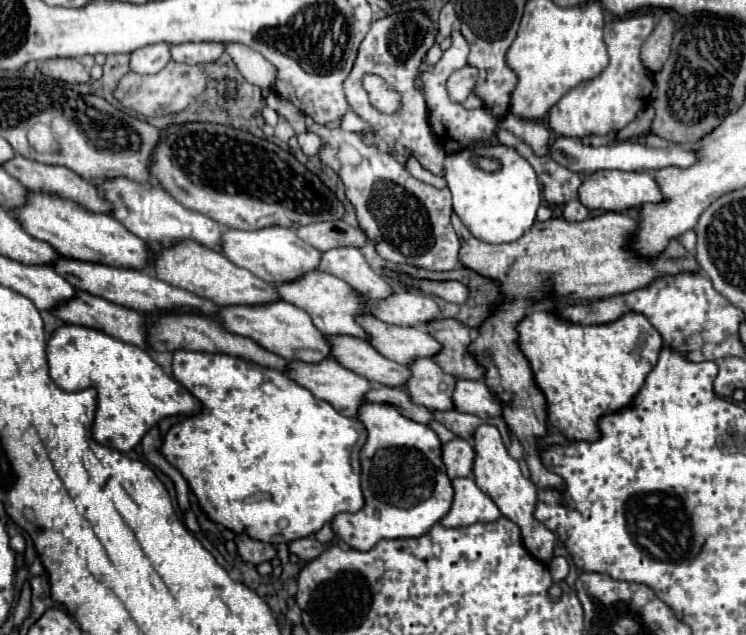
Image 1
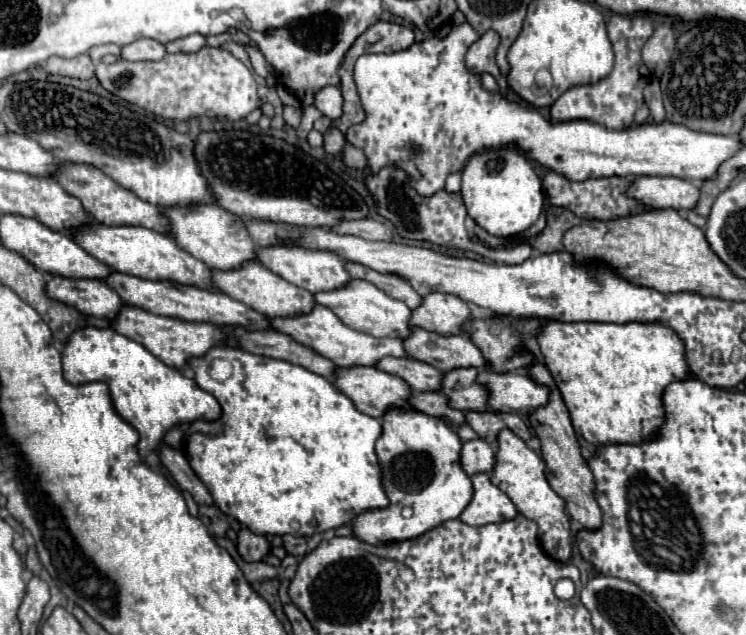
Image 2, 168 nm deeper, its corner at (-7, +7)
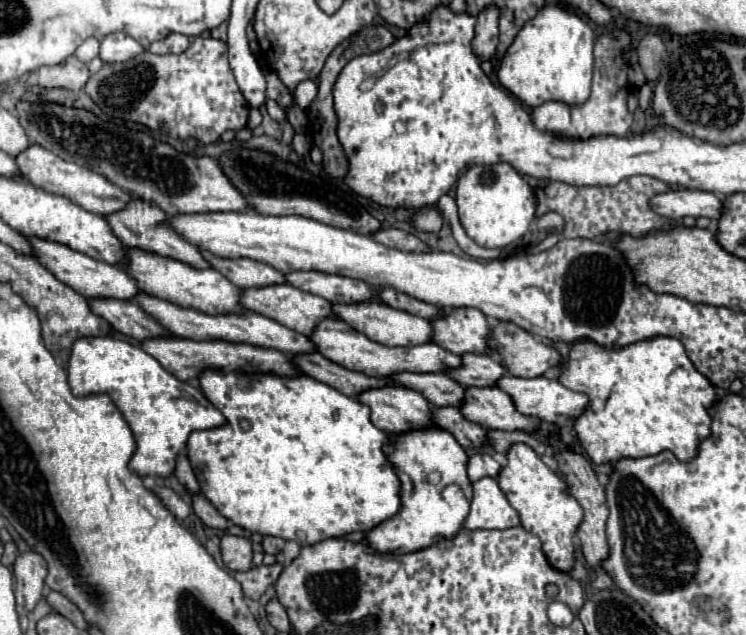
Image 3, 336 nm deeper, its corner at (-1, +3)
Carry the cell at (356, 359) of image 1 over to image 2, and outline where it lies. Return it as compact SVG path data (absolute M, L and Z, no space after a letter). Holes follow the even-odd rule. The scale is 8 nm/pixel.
M388 357L388 359L380 359L376 367L380 371L400 375L414 391L440 391L442 389L444 373L424 361L416 361L412 357L404 357L404 359Z

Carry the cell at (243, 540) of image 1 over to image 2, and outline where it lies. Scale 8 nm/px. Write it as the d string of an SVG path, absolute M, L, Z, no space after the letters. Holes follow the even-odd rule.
M242 527L238 531L238 555L244 561L262 561L262 557L268 553L270 545L264 535L256 535L250 529Z

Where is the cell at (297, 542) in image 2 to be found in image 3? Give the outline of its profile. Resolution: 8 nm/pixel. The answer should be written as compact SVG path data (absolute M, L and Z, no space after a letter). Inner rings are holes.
M264 537L264 541L262 541L264 551L266 553L272 553L272 555L280 553L284 549L284 545L286 545L286 541L284 539L278 539L278 537Z

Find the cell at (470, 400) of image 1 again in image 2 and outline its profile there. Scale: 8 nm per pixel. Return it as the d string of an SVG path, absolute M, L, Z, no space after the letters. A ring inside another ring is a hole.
M480 371L480 383L488 383L492 391L492 409L498 413L528 415L548 403L548 385L536 383L528 373L496 373Z

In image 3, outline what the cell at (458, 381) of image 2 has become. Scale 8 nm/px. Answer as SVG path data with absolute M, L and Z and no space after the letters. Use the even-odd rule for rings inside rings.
M466 387L466 399L458 409L466 419L486 429L538 429L538 419L518 413L512 399L498 387Z

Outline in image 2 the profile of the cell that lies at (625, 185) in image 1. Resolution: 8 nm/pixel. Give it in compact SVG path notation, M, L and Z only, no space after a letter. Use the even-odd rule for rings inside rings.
M640 177L636 179L628 195L642 201L652 209L692 209L700 199L700 187L686 179L668 177Z

